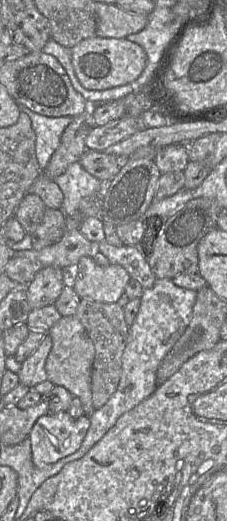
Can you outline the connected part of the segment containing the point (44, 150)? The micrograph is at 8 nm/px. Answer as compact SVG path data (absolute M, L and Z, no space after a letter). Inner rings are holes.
M22 104L18 106L20 112L25 112L31 120L36 135L36 158L41 171L44 171L52 154L59 147L61 136L65 128L72 122L73 117L47 117L31 111Z

